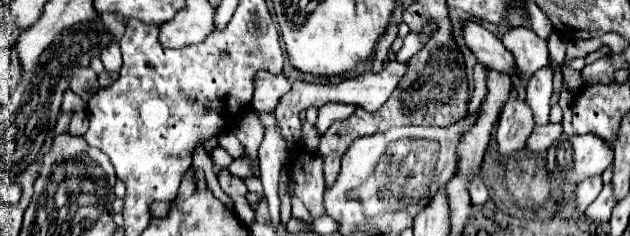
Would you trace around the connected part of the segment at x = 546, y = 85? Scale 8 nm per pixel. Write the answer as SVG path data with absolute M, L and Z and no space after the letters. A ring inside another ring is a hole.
M546 66L530 78L526 86L526 100L534 110L536 124L548 124L550 122L550 96L552 96L552 68Z

